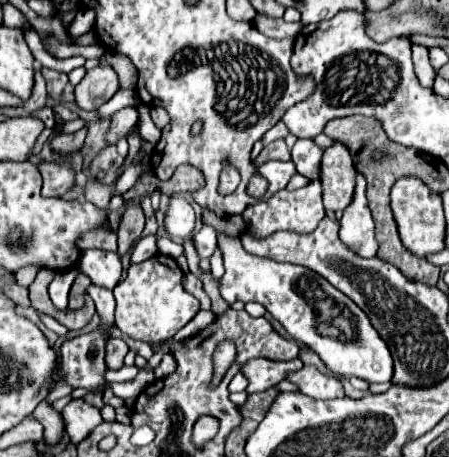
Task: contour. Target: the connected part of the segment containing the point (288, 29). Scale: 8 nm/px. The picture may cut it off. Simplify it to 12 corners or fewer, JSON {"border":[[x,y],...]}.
{"border":[[255,16],[255,26],[269,38],[295,38],[301,22]]}

